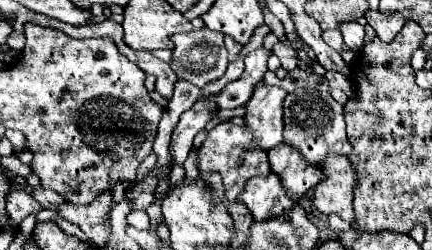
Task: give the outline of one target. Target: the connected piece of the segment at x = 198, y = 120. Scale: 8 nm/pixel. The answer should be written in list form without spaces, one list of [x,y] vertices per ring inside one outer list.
[[[199,99],[191,109],[187,109],[179,123],[173,129],[171,143],[169,143],[169,155],[171,163],[183,165],[191,147],[193,147],[193,137],[207,125],[209,113],[213,111],[213,103],[205,103],[205,99]]]

